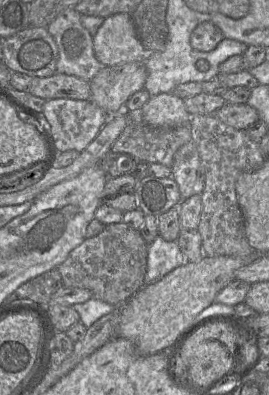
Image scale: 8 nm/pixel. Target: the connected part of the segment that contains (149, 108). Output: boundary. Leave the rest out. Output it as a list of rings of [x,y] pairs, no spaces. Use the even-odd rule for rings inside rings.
[[[173,93],[151,96],[141,109],[145,123],[155,127],[188,125],[190,114],[184,100]]]

